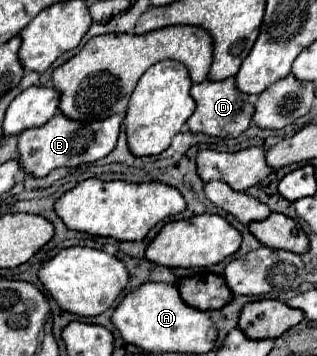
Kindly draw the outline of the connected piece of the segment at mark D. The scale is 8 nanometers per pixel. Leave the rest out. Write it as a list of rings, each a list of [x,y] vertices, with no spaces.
[[[234,77],[222,79],[222,81],[202,81],[192,85],[190,95],[196,101],[196,111],[192,113],[192,117],[186,121],[188,131],[190,133],[206,133],[206,135],[214,135],[220,139],[230,139],[230,137],[238,137],[242,131],[246,131],[252,123],[252,115],[254,115],[254,99],[242,91],[238,91]]]

